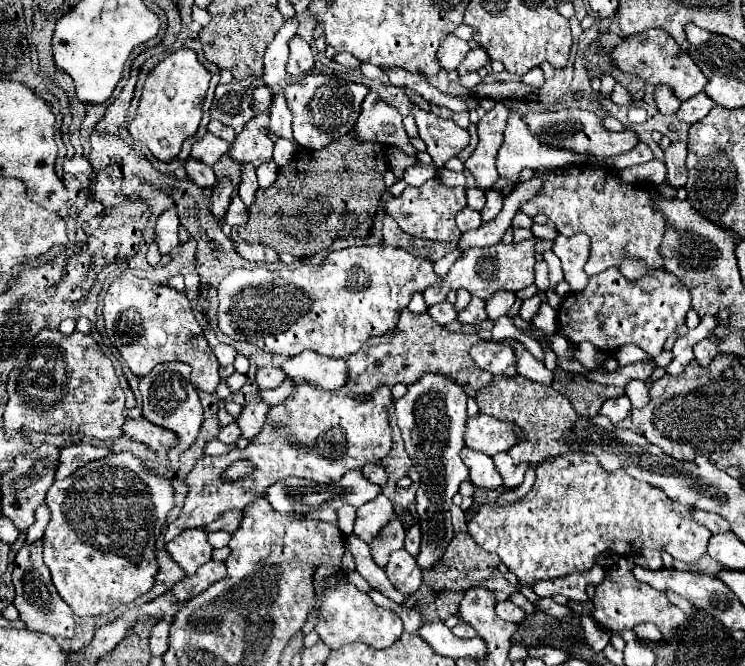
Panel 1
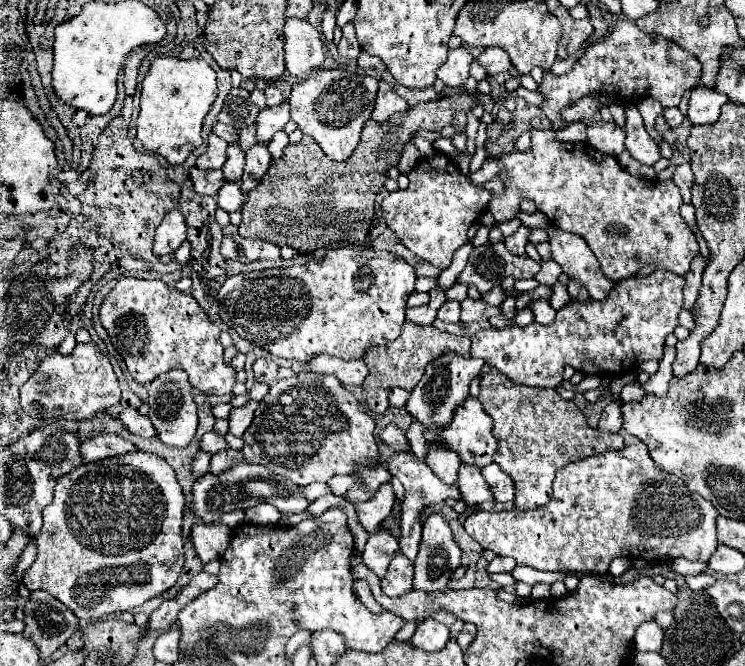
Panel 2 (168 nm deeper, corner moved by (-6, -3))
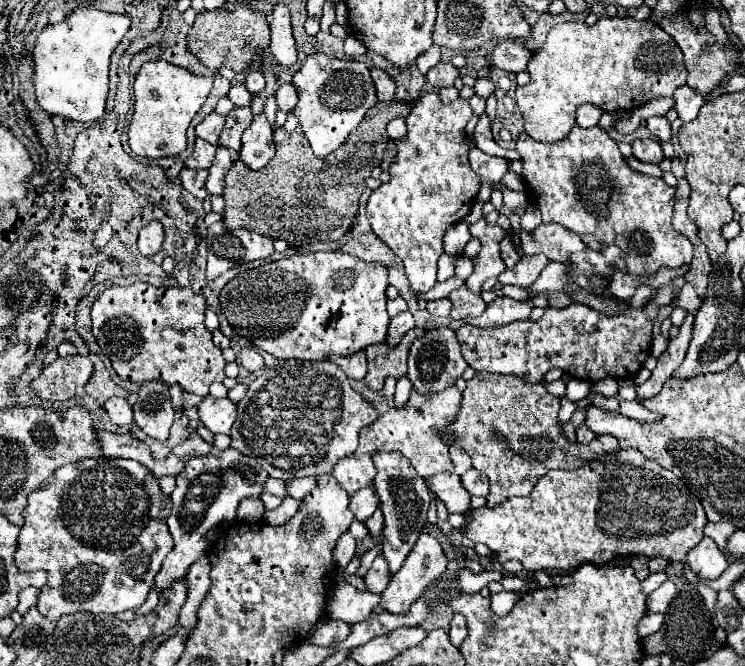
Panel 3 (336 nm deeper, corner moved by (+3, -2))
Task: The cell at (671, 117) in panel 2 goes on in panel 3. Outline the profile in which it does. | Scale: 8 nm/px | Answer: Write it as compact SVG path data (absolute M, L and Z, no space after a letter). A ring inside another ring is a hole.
M657 115L657 117L647 119L647 127L659 141L671 139L671 125L669 125L669 119L665 115Z

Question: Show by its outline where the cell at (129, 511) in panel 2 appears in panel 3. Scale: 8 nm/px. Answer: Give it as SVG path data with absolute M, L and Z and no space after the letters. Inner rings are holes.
M81 459L59 467L41 489L29 495L29 505L23 511L25 525L21 527L15 563L21 571L47 571L47 583L41 587L37 607L57 621L69 613L119 613L139 607L153 589L153 577L161 571L161 561L173 549L169 537L167 517L171 513L171 499L163 495L159 479L133 459Z

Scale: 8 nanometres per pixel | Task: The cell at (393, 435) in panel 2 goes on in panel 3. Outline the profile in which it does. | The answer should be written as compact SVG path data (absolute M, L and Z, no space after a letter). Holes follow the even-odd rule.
M457 387L435 393L433 397L423 397L411 391L411 397L403 409L391 409L373 425L361 429L359 453L371 455L373 451L399 451L411 461L421 477L433 477L443 471L451 471L455 475L465 473L471 467L471 457L455 443L455 437L449 433L449 425L455 421L457 409L461 407L461 397L463 395Z

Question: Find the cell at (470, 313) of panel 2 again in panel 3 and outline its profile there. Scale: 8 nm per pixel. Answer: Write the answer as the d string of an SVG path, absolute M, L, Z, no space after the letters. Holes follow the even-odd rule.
M465 285L459 287L459 289L455 289L455 291L449 295L449 299L451 299L451 303L453 303L451 319L477 317L477 315L481 315L481 313L485 311L485 307L487 307L487 303L485 303L479 295L471 293Z

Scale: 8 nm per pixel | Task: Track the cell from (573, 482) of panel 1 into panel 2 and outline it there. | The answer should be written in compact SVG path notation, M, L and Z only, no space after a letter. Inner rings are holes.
M636 442L618 452L610 450L610 454L600 454L598 458L586 458L560 468L554 478L552 500L546 506L534 510L512 508L508 512L474 512L466 518L464 528L484 550L494 550L498 556L512 556L518 564L532 566L536 570L604 574L608 564L618 556L644 558L646 562L668 560L666 556L708 562L710 554L714 554L718 546L718 516L718 510L700 494L688 490L682 478L674 478L674 474L660 470L650 458L644 442ZM646 482L648 488L644 488ZM646 492L648 498L642 496ZM636 518L640 520L640 526L634 524Z

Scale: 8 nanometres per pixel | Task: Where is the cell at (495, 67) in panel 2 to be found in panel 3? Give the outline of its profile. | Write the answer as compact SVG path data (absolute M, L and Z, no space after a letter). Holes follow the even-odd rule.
M501 41L493 47L493 65L497 69L505 69L509 73L519 73L527 69L531 51L525 49L521 43L513 41Z

